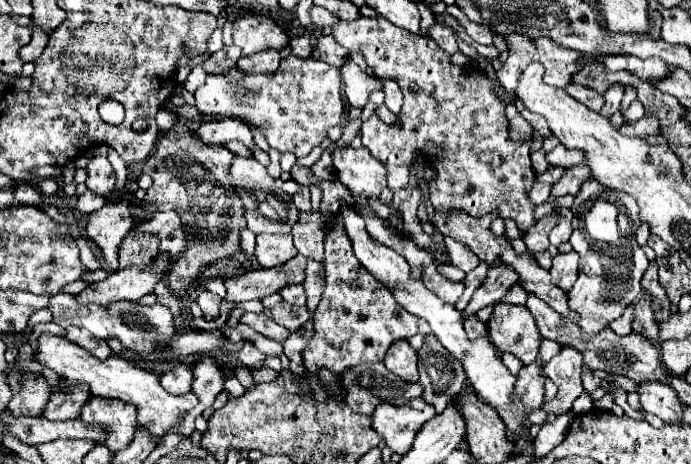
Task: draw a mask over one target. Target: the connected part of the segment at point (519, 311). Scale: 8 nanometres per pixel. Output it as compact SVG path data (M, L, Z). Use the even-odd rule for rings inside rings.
M496 304L492 318L488 320L488 332L498 350L512 352L524 366L536 360L542 336L526 306Z

